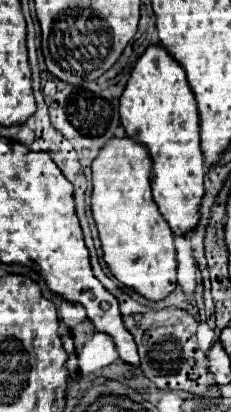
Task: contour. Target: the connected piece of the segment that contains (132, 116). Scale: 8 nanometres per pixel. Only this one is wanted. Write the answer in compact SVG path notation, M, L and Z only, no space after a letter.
M159 44L147 46L135 62L127 86L119 98L121 124L129 138L147 146L153 158L153 198L175 234L187 234L197 226L203 198L205 162L199 144L197 102L187 84L183 66Z

